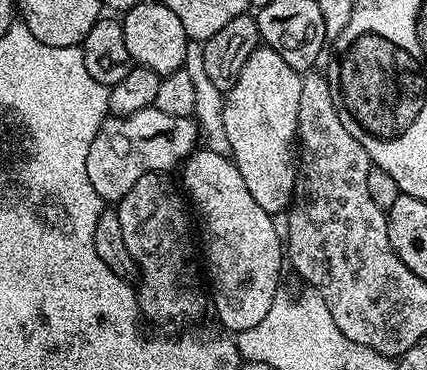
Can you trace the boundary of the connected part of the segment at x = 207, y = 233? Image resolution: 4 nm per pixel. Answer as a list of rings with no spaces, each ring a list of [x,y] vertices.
[[[198,147],[180,166],[180,173],[184,196],[199,222],[200,240],[205,240],[203,265],[211,286],[211,309],[221,320],[220,328],[236,335],[247,327],[259,327],[282,288],[283,242],[275,235],[273,214],[255,203],[232,156]]]

